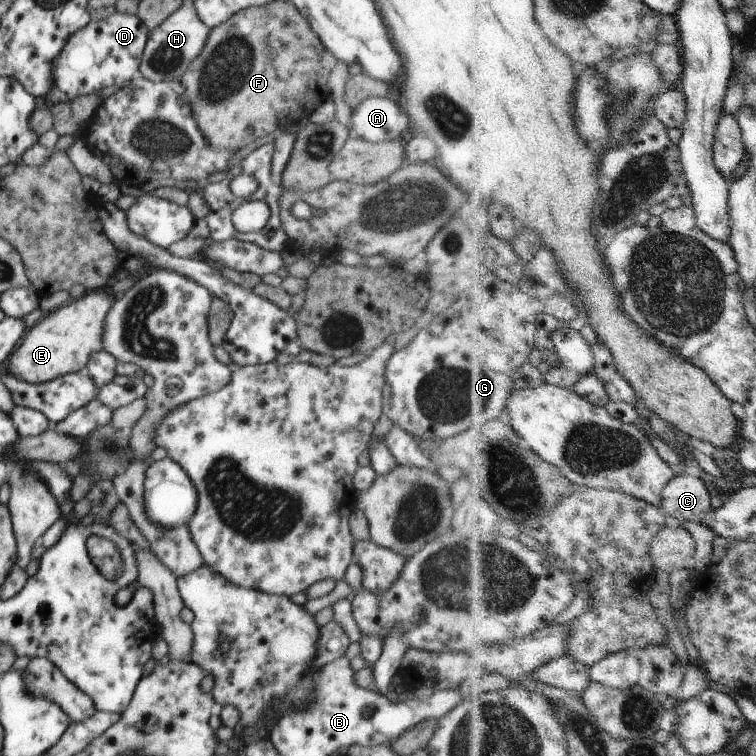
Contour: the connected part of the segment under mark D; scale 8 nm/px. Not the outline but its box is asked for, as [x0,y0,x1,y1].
[47,12,148,104]

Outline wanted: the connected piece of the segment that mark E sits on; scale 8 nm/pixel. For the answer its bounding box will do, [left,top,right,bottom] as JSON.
[7,288,115,384]

